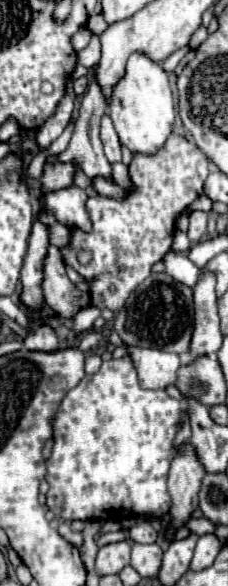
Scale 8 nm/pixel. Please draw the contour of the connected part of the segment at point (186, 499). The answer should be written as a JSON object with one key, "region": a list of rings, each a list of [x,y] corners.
{"region":[[[185,443],[169,469],[169,495],[171,495],[171,517],[173,527],[181,527],[191,511],[197,509],[197,493],[203,479],[203,463],[191,443]]]}

